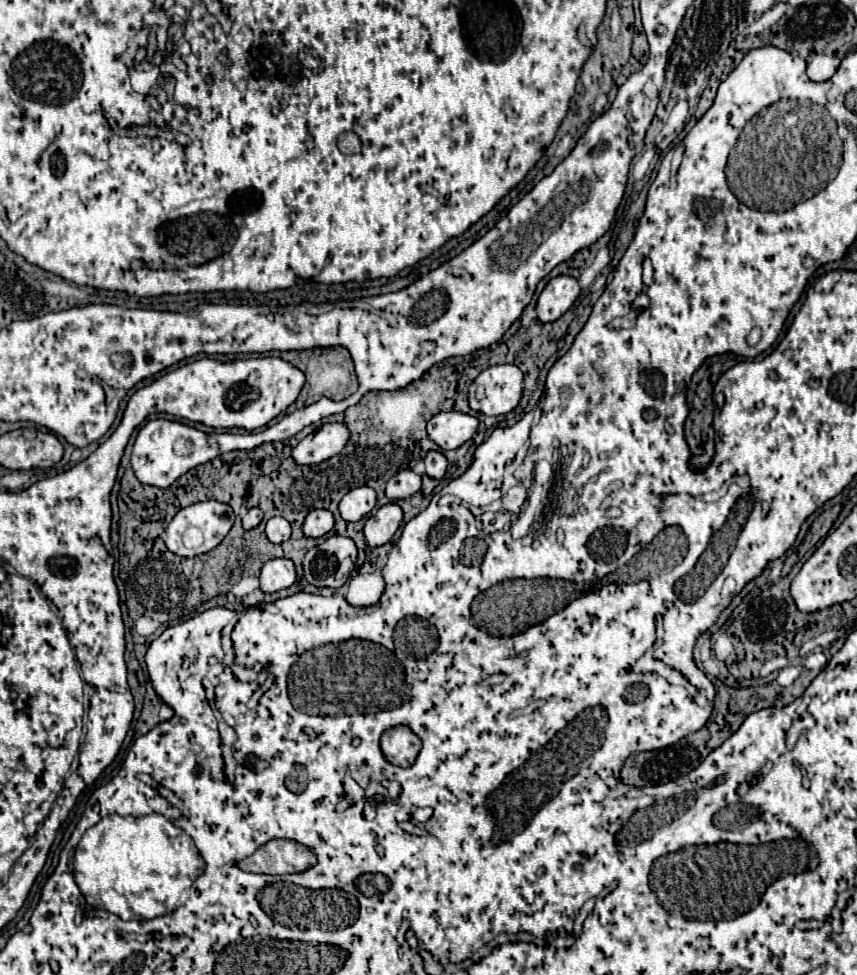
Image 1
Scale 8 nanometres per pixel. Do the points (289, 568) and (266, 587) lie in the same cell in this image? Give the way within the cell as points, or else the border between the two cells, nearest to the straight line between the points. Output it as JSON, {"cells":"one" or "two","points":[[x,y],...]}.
{"cells":"one","points":[[291,570],[272,576]]}

